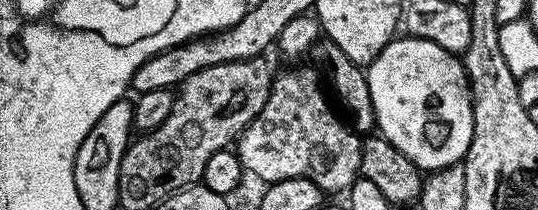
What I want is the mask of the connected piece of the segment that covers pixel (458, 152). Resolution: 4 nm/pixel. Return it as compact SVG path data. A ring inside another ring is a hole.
M396 37L366 67L377 130L420 171L462 163L473 140L473 108L467 72L456 55L424 38Z

